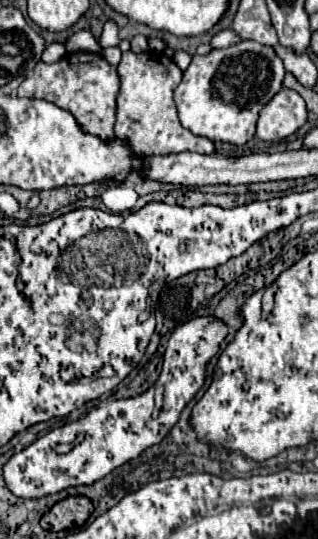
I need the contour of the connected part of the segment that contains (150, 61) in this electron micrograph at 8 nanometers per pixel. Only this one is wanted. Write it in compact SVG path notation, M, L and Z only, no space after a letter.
M126 51L122 53L118 75L122 85L118 95L114 133L118 139L122 139L122 143L126 143L126 147L130 147L132 153L136 155L168 155L182 151L194 151L202 155L216 153L216 147L210 139L192 135L178 121L172 93L182 81L182 71L168 55L156 51L144 53Z

